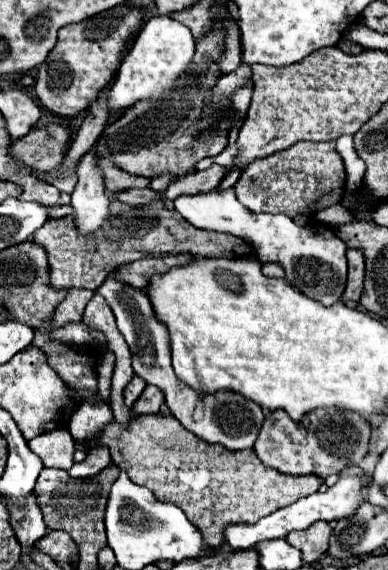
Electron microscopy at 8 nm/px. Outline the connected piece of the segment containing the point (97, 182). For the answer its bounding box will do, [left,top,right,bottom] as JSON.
[60,150,109,234]

